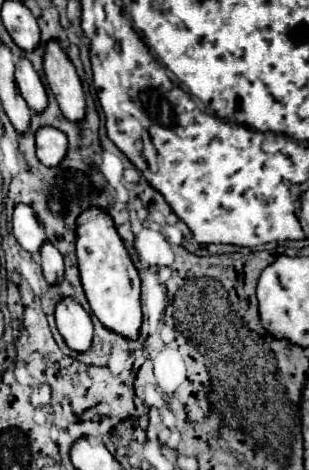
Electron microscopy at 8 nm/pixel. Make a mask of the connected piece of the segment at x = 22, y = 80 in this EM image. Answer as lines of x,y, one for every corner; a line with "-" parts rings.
20,57
16,63
16,85
20,89
20,95
24,97
24,101
28,103
32,111
42,113
48,107
46,89
26,57

